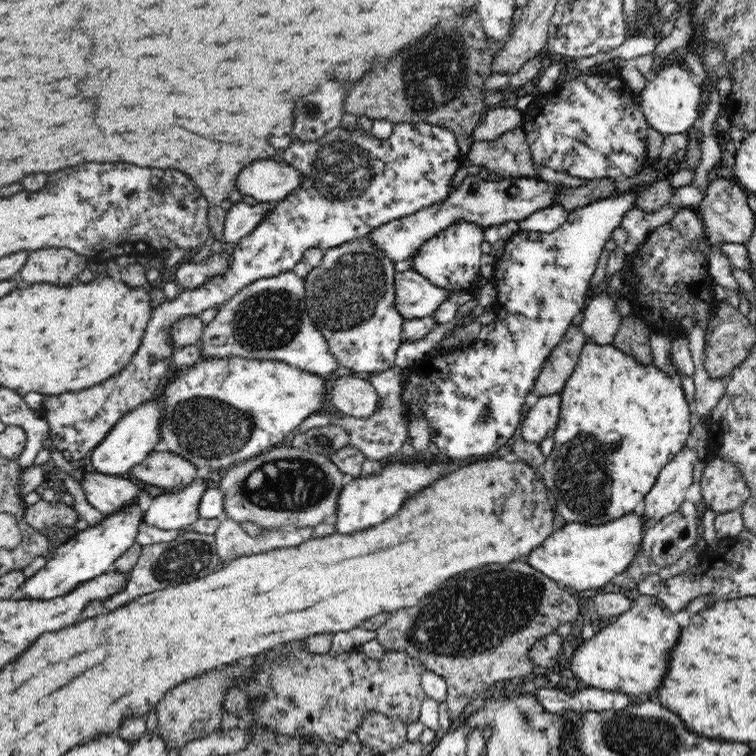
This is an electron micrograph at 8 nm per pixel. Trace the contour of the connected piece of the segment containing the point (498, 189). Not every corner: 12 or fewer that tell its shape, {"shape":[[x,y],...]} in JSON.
{"shape":[[470,176],[365,237],[392,263],[458,219],[487,228],[556,205],[540,178]]}

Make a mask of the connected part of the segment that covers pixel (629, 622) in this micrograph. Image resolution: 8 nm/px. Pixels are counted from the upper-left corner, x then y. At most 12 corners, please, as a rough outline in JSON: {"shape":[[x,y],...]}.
{"shape":[[657,596],[581,638],[570,672],[647,696],[680,626]]}

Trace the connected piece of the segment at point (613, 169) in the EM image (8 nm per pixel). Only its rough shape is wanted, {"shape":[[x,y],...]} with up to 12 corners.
{"shape":[[618,72],[580,74],[523,114],[535,164],[582,179],[646,166]]}

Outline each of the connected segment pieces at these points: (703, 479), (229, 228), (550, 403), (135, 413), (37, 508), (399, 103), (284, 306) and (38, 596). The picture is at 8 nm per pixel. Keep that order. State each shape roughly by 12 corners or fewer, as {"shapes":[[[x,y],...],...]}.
{"shapes":[[[708,460],[700,510],[732,512],[752,496],[736,467]],[[234,203],[226,211],[221,242],[248,236],[272,205]],[[560,393],[540,397],[526,412],[521,437],[532,444],[552,438]],[[158,398],[127,412],[90,451],[116,476],[160,449]],[[40,499],[26,509],[36,530],[72,528],[80,515],[72,505]],[[476,10],[376,64],[346,110],[448,128],[462,156],[505,41]],[[293,270],[217,307],[172,370],[204,357],[342,370]],[[136,502],[61,544],[18,601],[52,601],[106,574],[135,542]]]}

